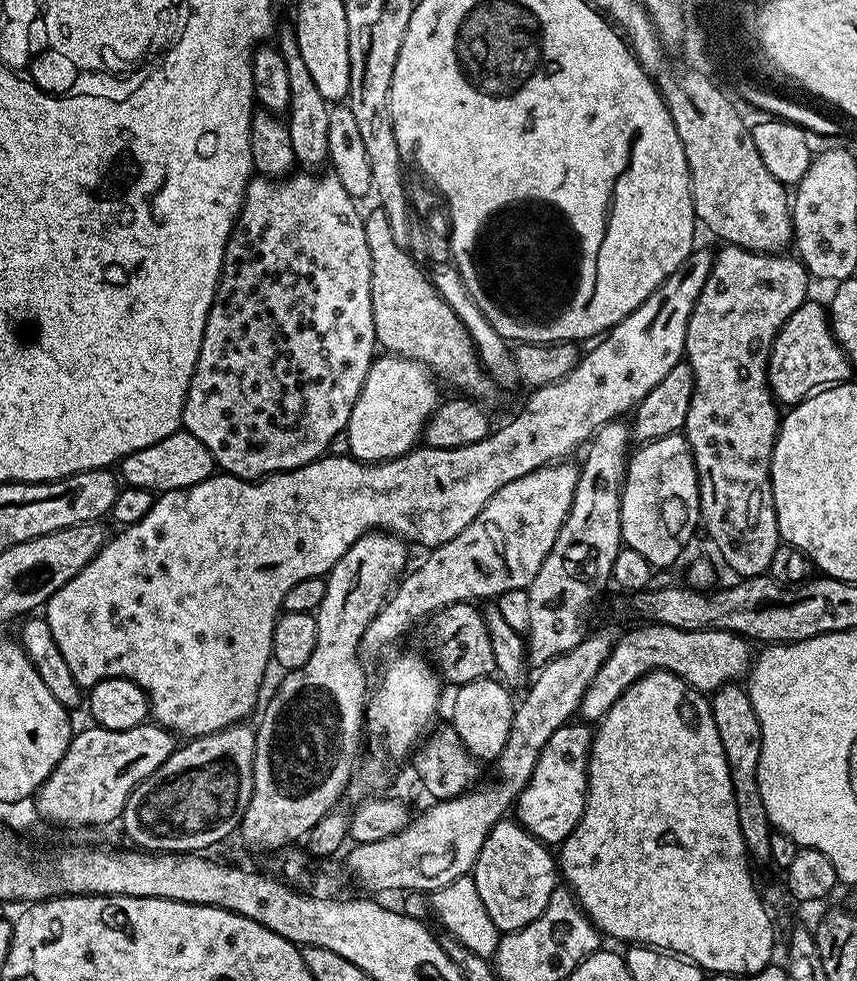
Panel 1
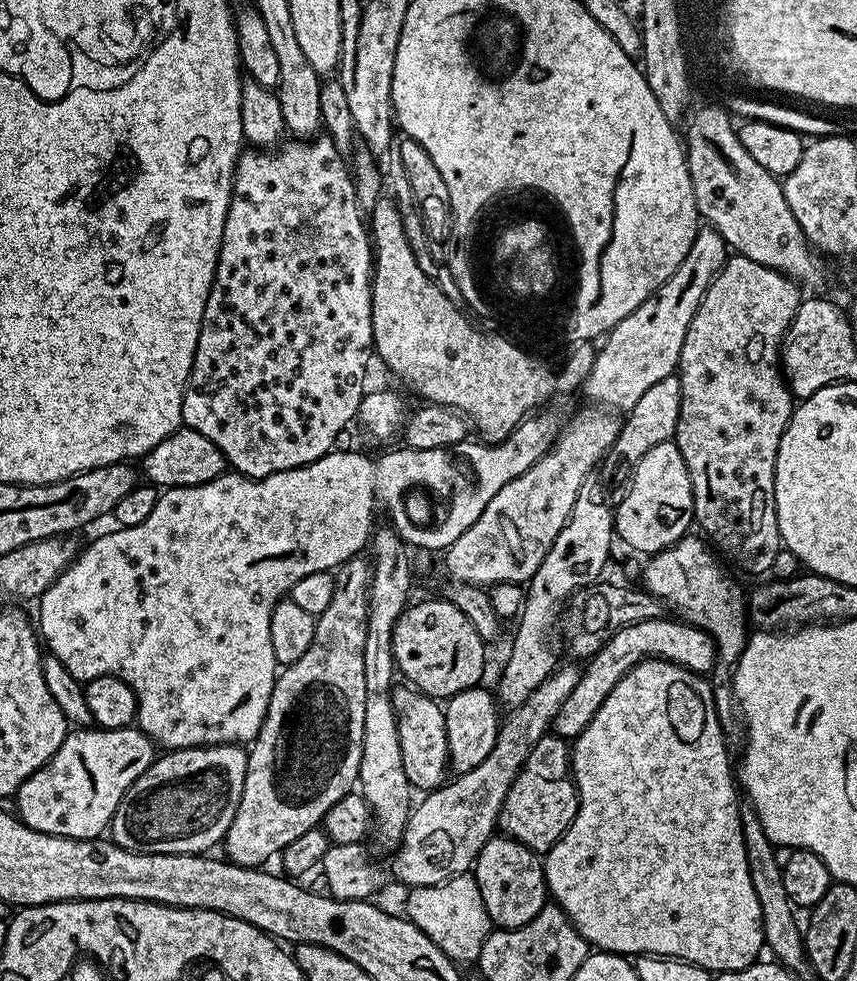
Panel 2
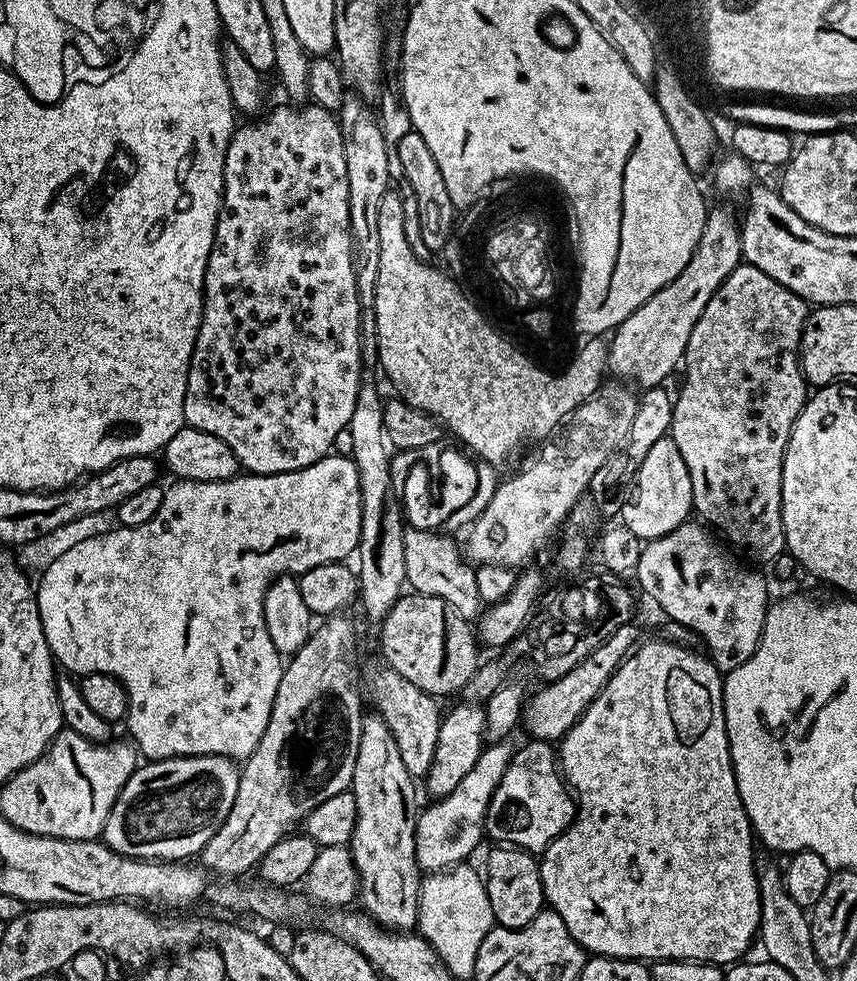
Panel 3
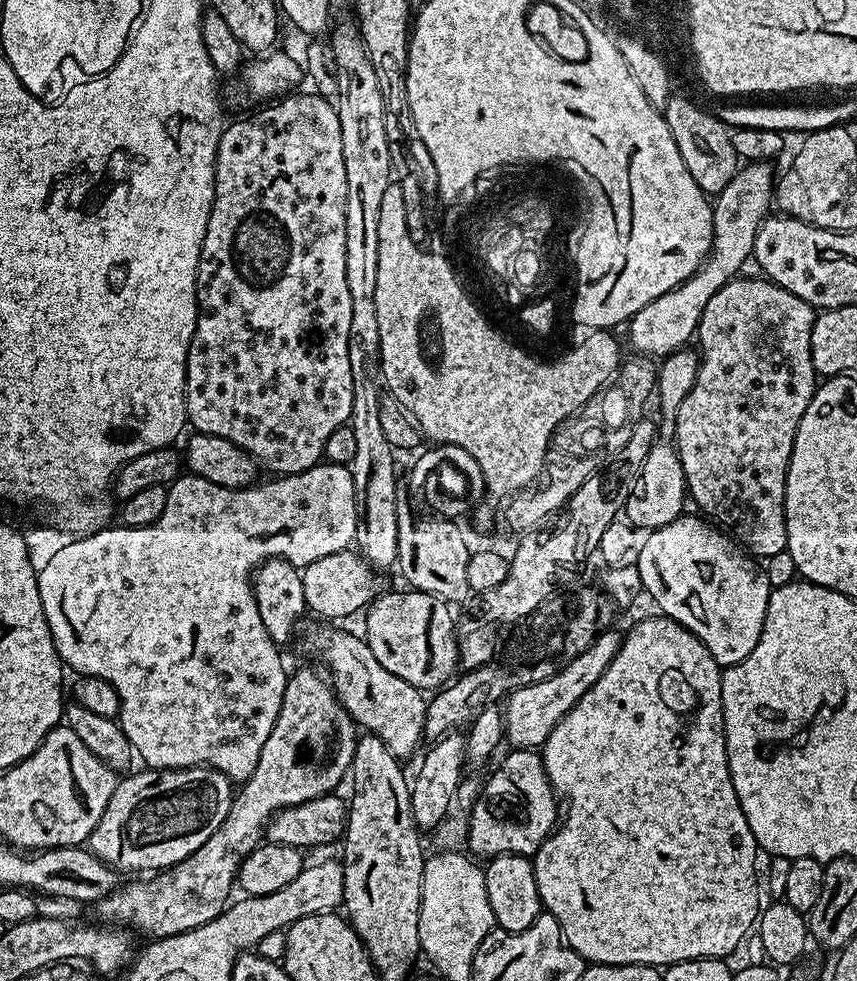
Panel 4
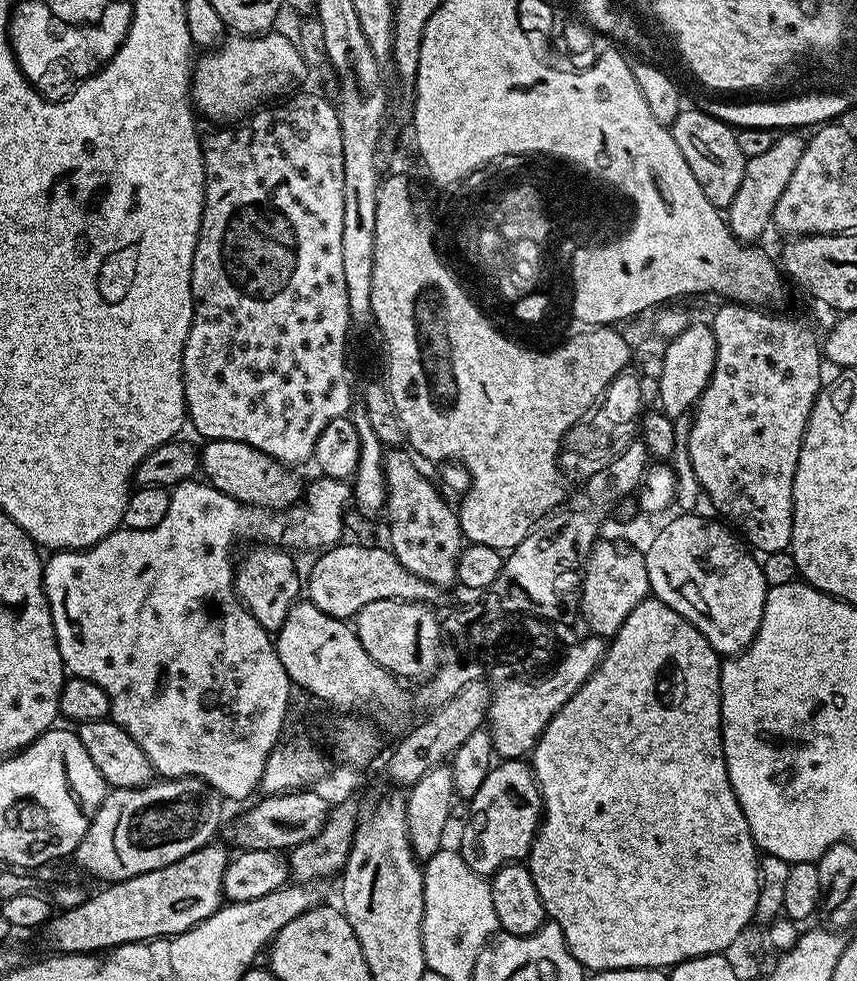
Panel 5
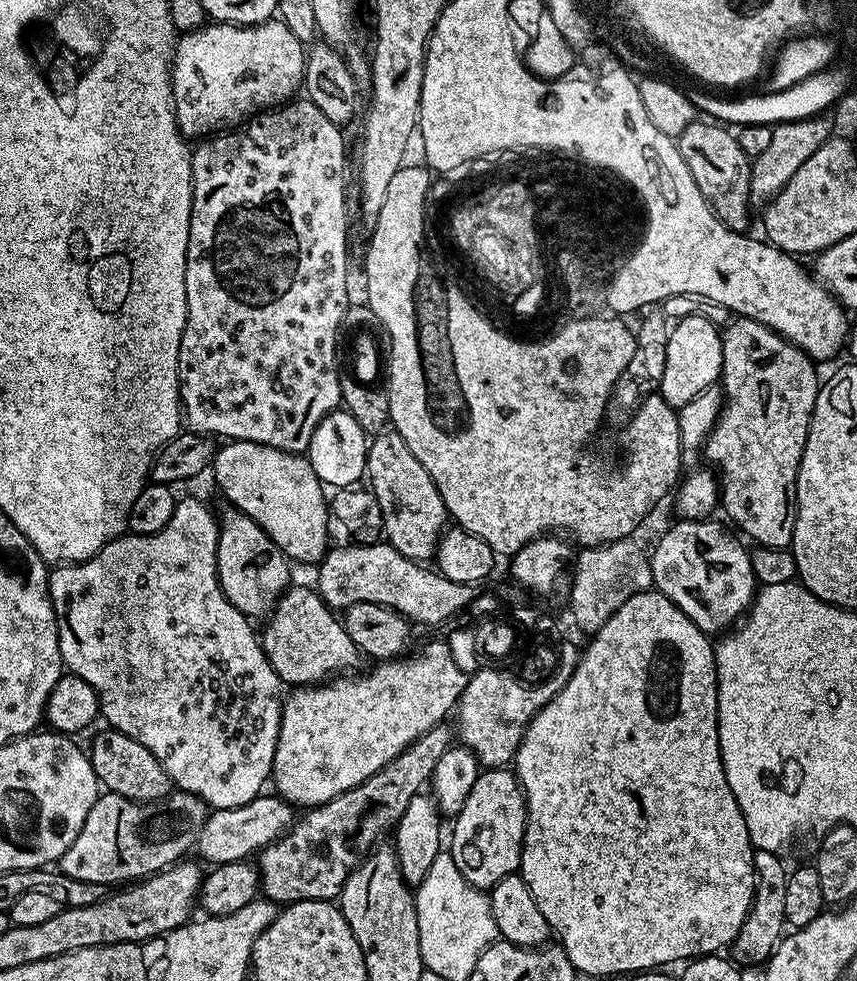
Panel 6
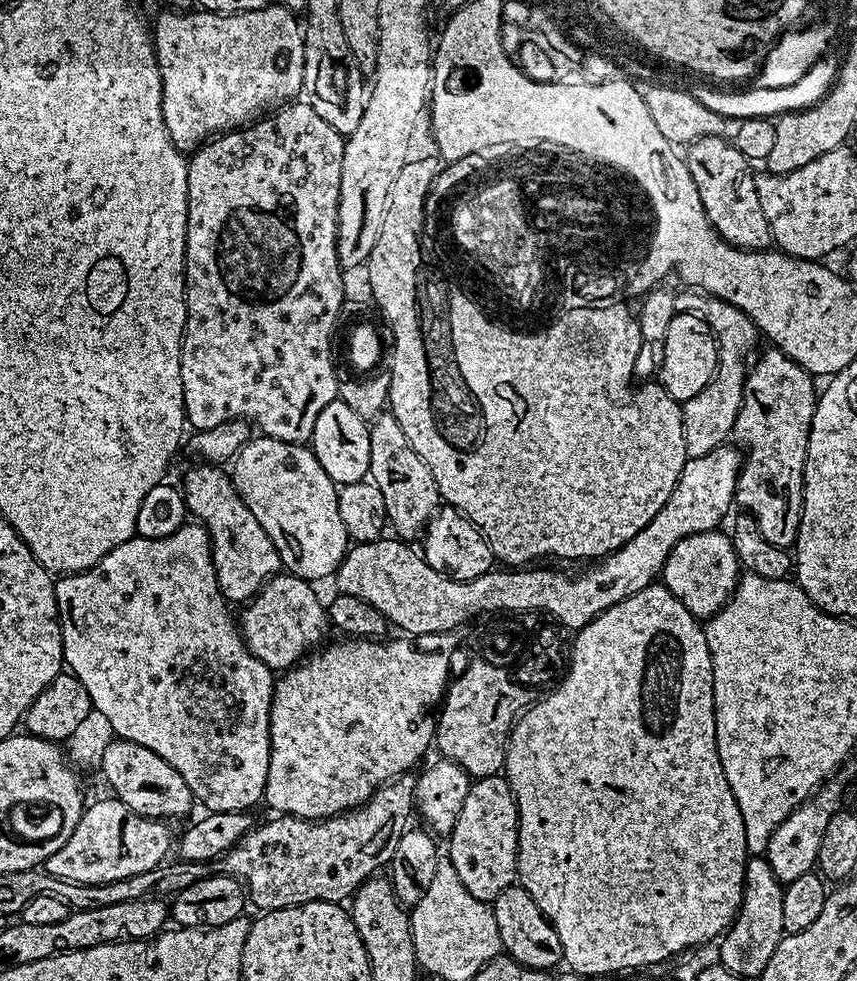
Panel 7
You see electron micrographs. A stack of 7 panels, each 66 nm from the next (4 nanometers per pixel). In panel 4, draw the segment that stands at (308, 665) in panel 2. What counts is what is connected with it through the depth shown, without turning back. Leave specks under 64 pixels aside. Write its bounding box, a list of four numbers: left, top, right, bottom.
[94,668,358,938]

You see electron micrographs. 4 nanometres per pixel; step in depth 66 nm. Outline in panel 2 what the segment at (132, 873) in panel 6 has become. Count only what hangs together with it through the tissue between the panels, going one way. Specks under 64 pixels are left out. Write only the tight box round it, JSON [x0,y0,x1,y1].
[110,744,248,854]

